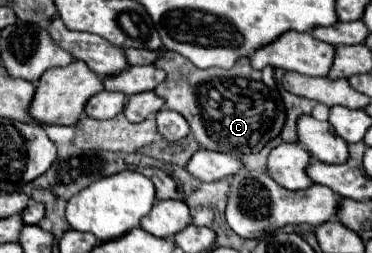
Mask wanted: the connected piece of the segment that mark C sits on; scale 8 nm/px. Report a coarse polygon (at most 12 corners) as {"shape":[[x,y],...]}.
{"shape":[[175,52],[153,92],[203,148],[255,154],[287,116],[271,66],[199,70]]}

